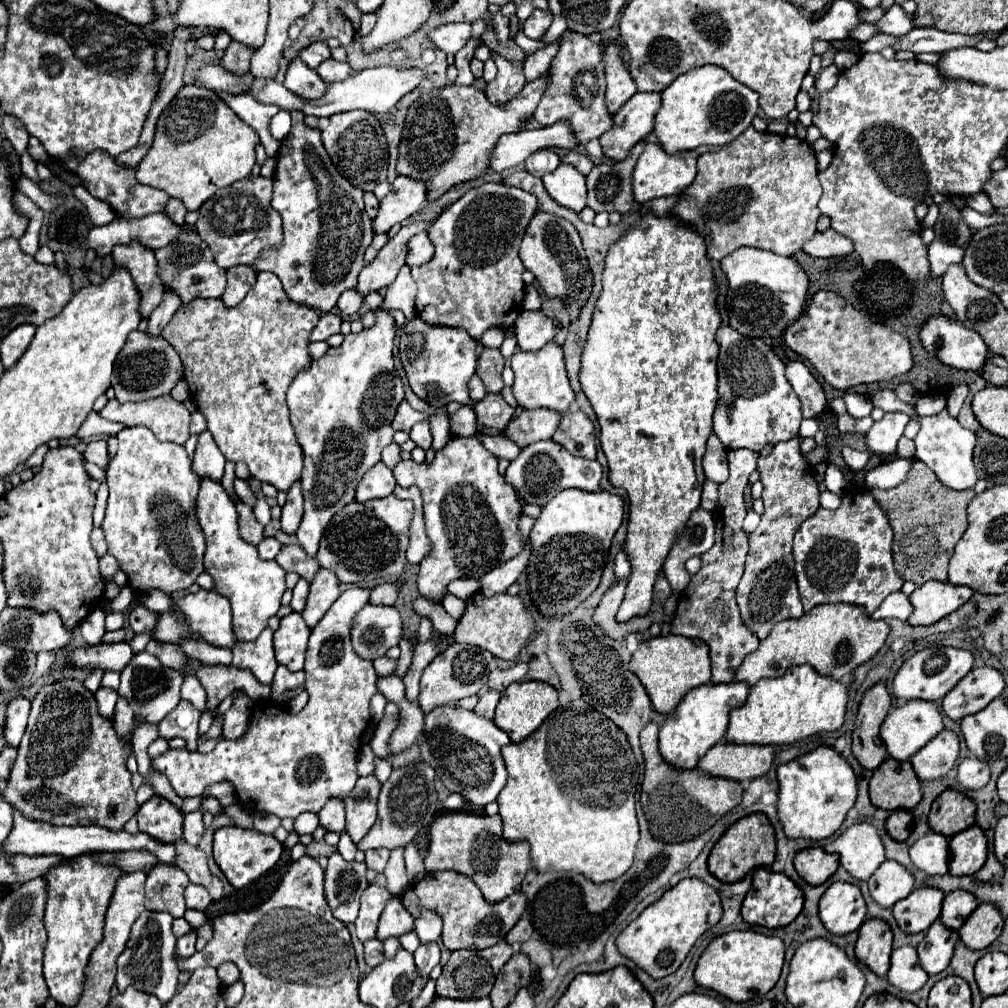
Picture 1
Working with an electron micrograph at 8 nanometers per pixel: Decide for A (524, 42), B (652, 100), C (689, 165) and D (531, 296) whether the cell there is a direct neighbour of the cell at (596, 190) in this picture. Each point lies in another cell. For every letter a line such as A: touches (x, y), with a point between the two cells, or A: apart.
A: apart
B: touches (628, 155)
C: touches (633, 172)
D: apart

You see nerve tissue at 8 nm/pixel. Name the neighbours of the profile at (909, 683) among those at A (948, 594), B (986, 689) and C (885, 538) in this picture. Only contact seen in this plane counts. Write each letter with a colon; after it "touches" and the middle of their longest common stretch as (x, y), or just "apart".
A: apart
B: touches (956, 683)
C: apart

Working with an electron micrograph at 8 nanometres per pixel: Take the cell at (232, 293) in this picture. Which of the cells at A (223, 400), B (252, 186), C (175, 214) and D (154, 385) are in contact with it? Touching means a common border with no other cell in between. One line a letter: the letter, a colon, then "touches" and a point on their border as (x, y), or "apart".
A: touches (242, 299)
B: touches (238, 265)
C: apart
D: apart

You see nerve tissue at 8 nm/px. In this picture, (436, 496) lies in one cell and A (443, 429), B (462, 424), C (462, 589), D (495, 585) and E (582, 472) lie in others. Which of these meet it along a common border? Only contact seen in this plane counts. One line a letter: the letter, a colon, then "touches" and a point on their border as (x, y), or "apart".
A: touches (445, 444)
B: touches (463, 436)
C: touches (461, 578)
D: touches (503, 562)
E: touches (509, 485)

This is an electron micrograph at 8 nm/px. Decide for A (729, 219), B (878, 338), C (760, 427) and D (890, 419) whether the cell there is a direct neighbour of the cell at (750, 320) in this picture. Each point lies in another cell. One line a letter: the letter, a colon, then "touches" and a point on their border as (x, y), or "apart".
A: touches (758, 248)
B: touches (797, 318)
C: touches (743, 334)
D: apart

